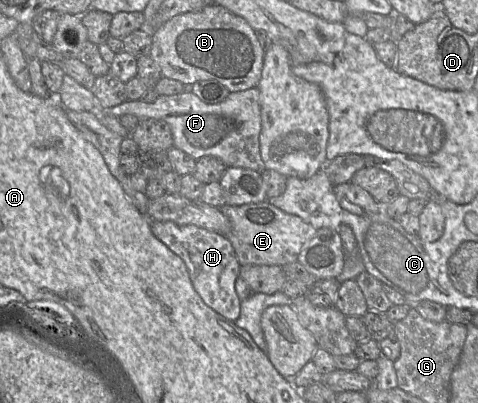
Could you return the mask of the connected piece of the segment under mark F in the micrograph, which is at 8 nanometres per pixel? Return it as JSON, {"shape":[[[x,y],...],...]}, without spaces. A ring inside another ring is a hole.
{"shape":[[[258,87],[239,92],[230,92],[225,100],[207,104],[193,92],[176,95],[160,95],[152,102],[142,100],[125,101],[117,106],[101,109],[101,115],[121,117],[132,114],[143,119],[157,119],[167,122],[173,136],[173,146],[195,160],[203,156],[219,158],[226,167],[241,167],[262,173],[265,164],[260,154],[261,132],[260,91]]]}

